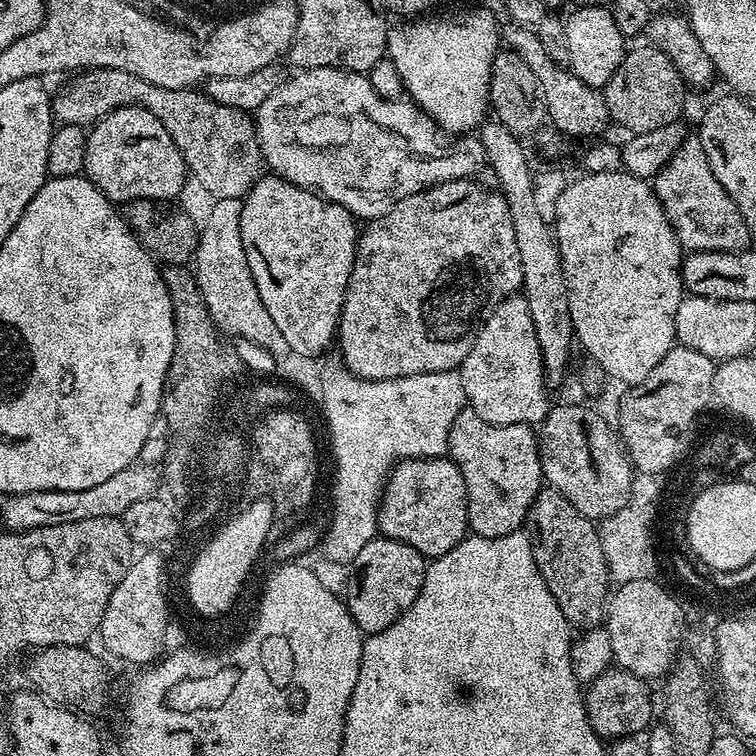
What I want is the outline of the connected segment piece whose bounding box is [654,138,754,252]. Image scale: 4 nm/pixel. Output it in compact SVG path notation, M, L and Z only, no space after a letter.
M698 138L685 139L670 162L654 177L656 197L666 210L672 229L680 240L681 249L688 252L743 252L753 243L754 238L742 218L740 208L730 194L714 178L710 170L710 158L702 150Z

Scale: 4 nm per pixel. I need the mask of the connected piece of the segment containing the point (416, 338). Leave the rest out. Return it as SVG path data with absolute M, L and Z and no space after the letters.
M472 178L463 180L447 180L435 184L432 188L423 188L420 192L410 194L410 198L402 198L386 214L376 220L367 221L368 228L359 233L356 242L356 257L350 274L350 282L346 286L344 304L340 307L340 326L338 329L338 348L345 368L364 380L389 380L410 374L426 374L427 372L451 372L459 369L464 363L466 354L470 354L470 346L474 346L480 325L508 296L517 295L524 287L522 276L522 257L518 254L518 238L514 236L514 222L510 220L510 206L504 201L499 191L484 189Z

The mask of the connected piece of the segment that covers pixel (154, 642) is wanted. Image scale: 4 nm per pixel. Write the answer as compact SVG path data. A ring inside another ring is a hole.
M144 550L133 559L126 578L118 582L118 590L110 594L106 614L98 629L98 640L120 661L135 661L142 665L151 660L159 661L165 651L164 639L170 636L170 630L164 624L164 604L161 597L166 591L164 584L164 556L160 550ZM161 651L161 652L160 652Z

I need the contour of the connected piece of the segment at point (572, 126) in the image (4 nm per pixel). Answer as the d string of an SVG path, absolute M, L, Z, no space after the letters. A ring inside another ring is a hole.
M512 26L509 32L507 29L506 44L511 51L523 58L530 66L530 70L534 70L534 76L538 78L544 91L548 120L559 133L566 136L567 134L570 136L596 136L599 132L610 128L610 117L603 91L582 82L582 78L578 78L567 67L554 63L546 46L540 41L539 35L531 27Z

